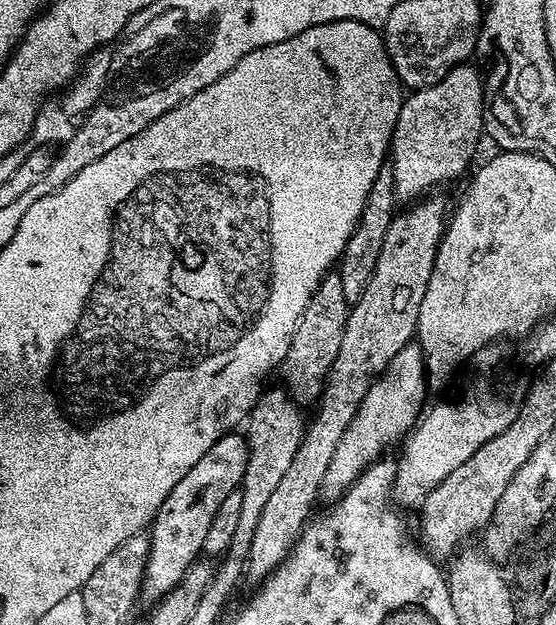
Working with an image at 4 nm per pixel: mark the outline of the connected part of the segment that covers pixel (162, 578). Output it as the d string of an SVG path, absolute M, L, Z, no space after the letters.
M222 434L220 439L187 469L186 475L171 489L167 501L157 510L157 516L153 518L148 528L149 556L145 562L145 576L141 579L140 598L147 601L146 604L157 603L187 573L189 566L198 562L203 552L203 540L207 538L207 529L211 526L219 505L223 505L223 497L238 490L241 486L241 478L245 472L247 453L249 447L245 443L244 434Z

